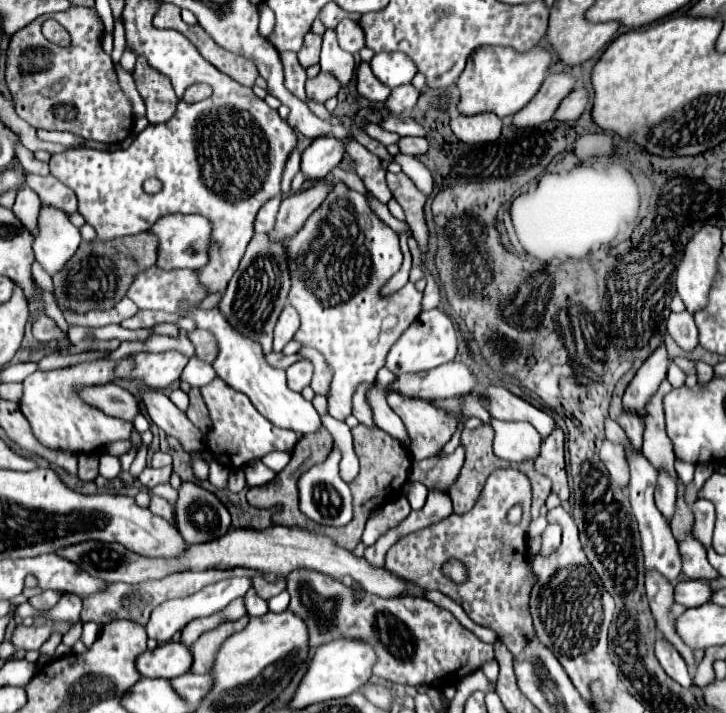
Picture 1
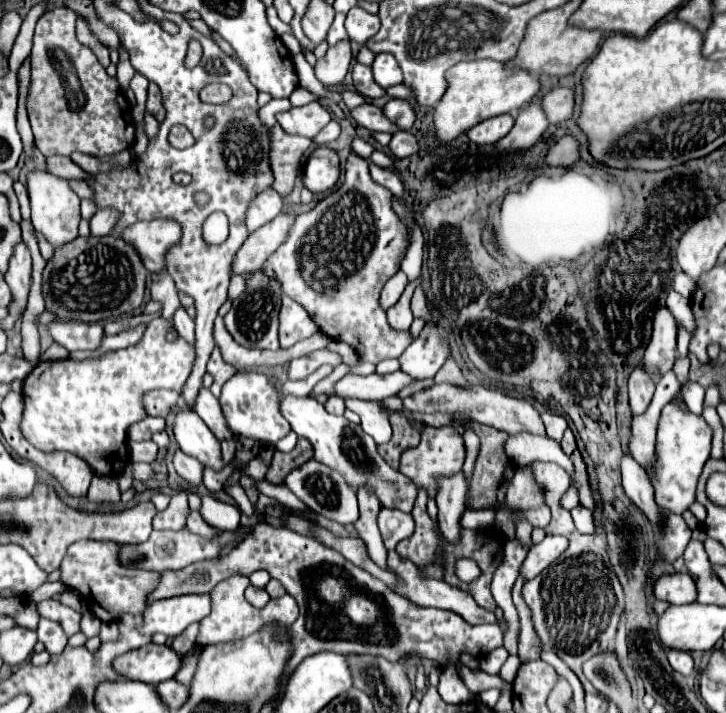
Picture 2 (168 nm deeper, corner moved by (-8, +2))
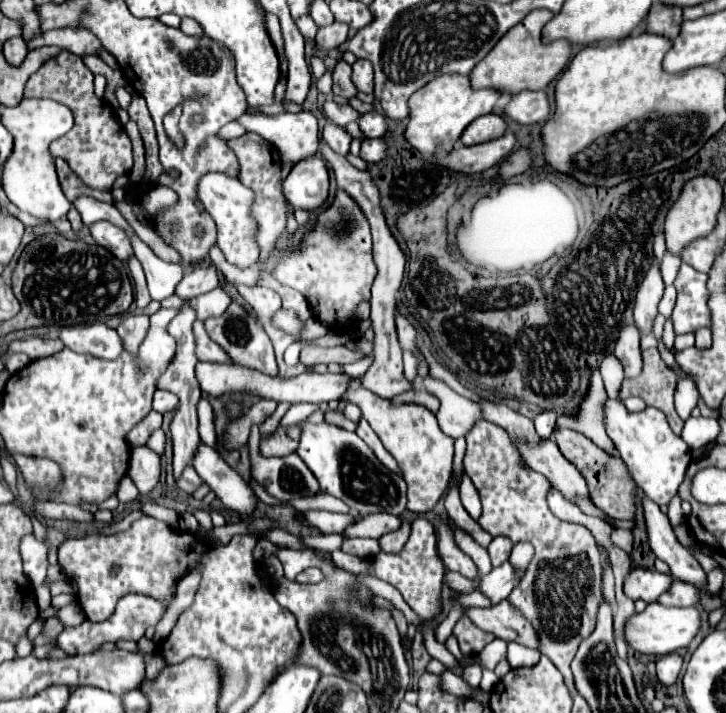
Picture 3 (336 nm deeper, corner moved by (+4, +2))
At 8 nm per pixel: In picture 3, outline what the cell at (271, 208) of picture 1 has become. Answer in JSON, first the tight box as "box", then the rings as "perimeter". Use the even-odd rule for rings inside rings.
{"box":[198,172,258,268],"perimeter":[[[208,172],[198,180],[198,196],[204,202],[204,208],[214,218],[218,228],[218,246],[224,252],[226,260],[236,268],[248,268],[256,264],[258,248],[256,248],[256,222],[252,220],[252,190],[244,188],[238,178],[232,178],[222,172]]]}

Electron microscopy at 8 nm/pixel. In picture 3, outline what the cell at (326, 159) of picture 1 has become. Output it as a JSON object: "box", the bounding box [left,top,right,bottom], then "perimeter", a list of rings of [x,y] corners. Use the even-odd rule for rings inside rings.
{"box":[282,156,328,212],"perimeter":[[[312,156],[292,166],[282,184],[282,192],[294,210],[312,212],[328,198],[328,168],[320,156]]]}

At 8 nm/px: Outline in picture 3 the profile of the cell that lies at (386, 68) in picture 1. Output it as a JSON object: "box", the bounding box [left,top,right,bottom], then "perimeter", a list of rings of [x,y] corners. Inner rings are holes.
{"box":[352,60,374,94],"perimeter":[[[356,60],[352,64],[352,82],[354,82],[358,92],[372,94],[372,90],[374,90],[374,72],[372,72],[372,64],[368,64],[368,60]]]}

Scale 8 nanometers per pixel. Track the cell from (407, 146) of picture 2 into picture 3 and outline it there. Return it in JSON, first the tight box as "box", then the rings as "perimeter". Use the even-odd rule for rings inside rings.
{"box":[360,138,386,164],"perimeter":[[[376,138],[376,140],[362,140],[360,158],[366,164],[374,164],[374,162],[378,162],[384,156],[386,156],[386,142],[384,140],[380,140],[380,138]]]}

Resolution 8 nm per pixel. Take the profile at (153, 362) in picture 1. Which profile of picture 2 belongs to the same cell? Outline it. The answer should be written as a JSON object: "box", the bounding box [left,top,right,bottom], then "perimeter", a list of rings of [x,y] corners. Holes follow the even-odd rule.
{"box":[22,318,196,476],"perimeter":[[[154,318],[148,326],[146,326],[146,332],[142,336],[142,340],[126,350],[116,350],[116,352],[110,352],[108,356],[102,356],[102,358],[96,358],[96,360],[56,360],[56,362],[38,362],[38,366],[26,376],[24,380],[24,388],[22,388],[22,394],[24,394],[24,416],[22,416],[22,432],[24,436],[28,438],[28,442],[40,450],[66,450],[66,452],[72,452],[76,456],[80,456],[82,460],[86,460],[90,464],[90,468],[96,472],[96,474],[108,474],[108,476],[116,476],[128,462],[128,428],[146,418],[146,412],[140,404],[142,400],[142,394],[148,392],[148,390],[156,390],[156,388],[168,388],[168,390],[176,390],[180,392],[184,388],[184,382],[186,378],[190,376],[192,372],[192,366],[194,366],[194,358],[196,358],[196,352],[194,348],[184,342],[182,338],[178,342],[168,342],[166,340],[166,322],[156,322],[160,318]]]}

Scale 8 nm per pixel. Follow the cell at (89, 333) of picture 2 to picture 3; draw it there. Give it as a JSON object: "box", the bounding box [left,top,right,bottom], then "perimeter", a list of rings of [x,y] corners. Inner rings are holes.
{"box":[60,322,124,360],"perimeter":[[[101,322],[64,326],[60,338],[70,350],[96,358],[114,360],[124,352],[124,344],[118,332]]]}

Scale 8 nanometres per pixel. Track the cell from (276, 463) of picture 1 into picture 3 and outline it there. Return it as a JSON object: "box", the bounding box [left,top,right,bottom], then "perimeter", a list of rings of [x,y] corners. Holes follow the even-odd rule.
{"box":[280,402,319,426],"perimeter":[[[301,402],[294,404],[286,412],[280,421],[281,426],[290,426],[306,420],[319,409],[317,404]]]}

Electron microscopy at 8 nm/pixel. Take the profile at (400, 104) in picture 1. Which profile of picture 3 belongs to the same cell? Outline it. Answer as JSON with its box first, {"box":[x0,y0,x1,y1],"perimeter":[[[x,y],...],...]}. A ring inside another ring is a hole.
{"box":[360,112,388,138],"perimeter":[[[368,112],[360,116],[360,130],[364,138],[382,138],[388,128],[388,120],[384,118],[382,112]]]}

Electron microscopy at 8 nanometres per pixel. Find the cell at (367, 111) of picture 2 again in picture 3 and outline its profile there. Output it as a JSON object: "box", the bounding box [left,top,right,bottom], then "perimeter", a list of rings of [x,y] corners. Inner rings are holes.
{"box":[322,98,360,126],"perimeter":[[[330,98],[324,102],[322,110],[324,110],[324,116],[326,116],[330,122],[338,124],[338,126],[346,126],[348,122],[358,122],[358,118],[360,118],[360,114],[358,114],[352,106],[336,104],[336,102],[330,100]]]}

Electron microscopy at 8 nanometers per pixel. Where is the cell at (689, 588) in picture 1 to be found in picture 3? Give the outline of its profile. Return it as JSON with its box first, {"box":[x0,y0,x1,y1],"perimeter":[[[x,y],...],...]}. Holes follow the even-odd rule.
{"box":[624,568,672,604],"perimeter":[[[634,568],[624,580],[624,594],[630,600],[644,600],[650,604],[650,602],[656,602],[658,596],[670,588],[670,584],[672,584],[672,578],[668,574]]]}

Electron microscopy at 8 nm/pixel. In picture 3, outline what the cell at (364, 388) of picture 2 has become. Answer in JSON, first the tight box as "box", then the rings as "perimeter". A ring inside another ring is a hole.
{"box":[196,362,350,404],"perimeter":[[[198,362],[196,364],[196,378],[200,382],[202,392],[206,392],[208,396],[222,396],[222,394],[252,394],[258,398],[268,398],[268,400],[276,400],[280,402],[288,402],[288,404],[296,404],[296,402],[314,402],[314,404],[322,404],[322,402],[330,402],[330,400],[338,400],[344,394],[344,384],[348,382],[350,376],[346,374],[318,374],[318,372],[304,372],[292,378],[280,378],[280,376],[268,376],[262,374],[258,370],[250,370],[244,366],[236,366],[236,364],[218,364],[218,362]]]}

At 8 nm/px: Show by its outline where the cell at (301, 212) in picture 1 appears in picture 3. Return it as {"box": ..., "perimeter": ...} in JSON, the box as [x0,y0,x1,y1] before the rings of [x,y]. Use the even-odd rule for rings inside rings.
{"box":[174,268,218,300],"perimeter":[[[202,268],[202,270],[188,272],[180,280],[180,284],[176,286],[176,292],[174,294],[180,296],[182,300],[188,300],[188,298],[200,296],[200,294],[206,294],[206,292],[210,292],[216,286],[218,286],[216,270],[214,268]]]}

